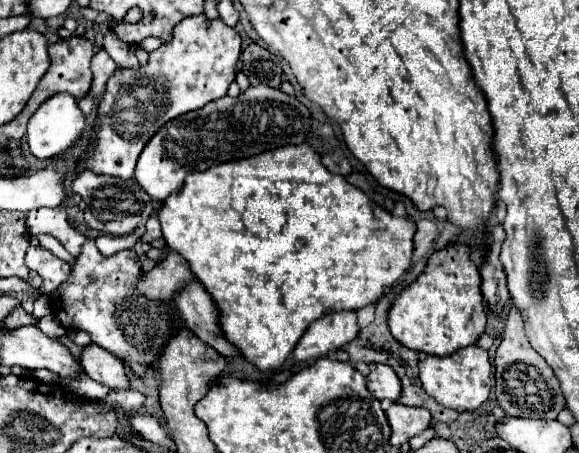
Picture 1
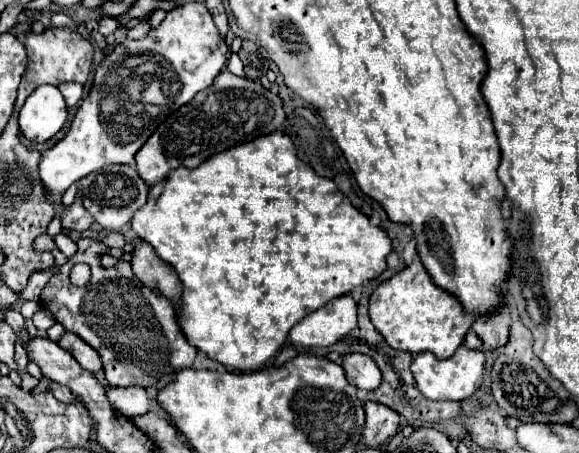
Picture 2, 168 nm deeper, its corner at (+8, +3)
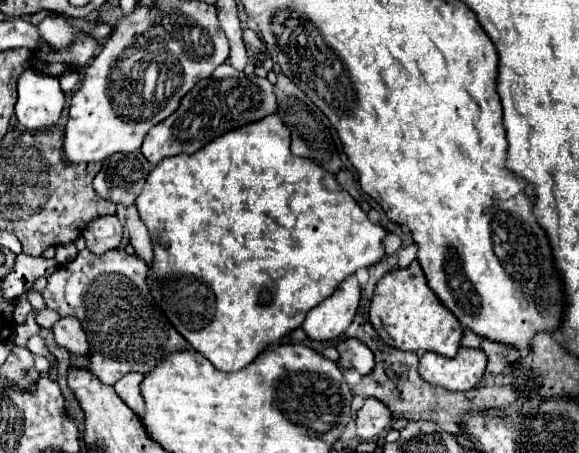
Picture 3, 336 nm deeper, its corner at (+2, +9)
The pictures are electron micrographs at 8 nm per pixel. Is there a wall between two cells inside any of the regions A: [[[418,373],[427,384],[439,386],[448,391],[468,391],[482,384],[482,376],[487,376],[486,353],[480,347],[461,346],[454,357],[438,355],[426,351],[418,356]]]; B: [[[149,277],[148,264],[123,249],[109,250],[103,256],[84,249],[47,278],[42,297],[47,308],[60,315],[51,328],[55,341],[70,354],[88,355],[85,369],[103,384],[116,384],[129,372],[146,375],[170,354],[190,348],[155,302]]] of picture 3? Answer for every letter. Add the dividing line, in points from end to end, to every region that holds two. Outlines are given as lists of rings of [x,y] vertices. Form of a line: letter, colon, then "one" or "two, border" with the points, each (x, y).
A: one
B: two, border (60, 317), (73, 316), (80, 322), (81, 328), (87, 337), (88, 355)

